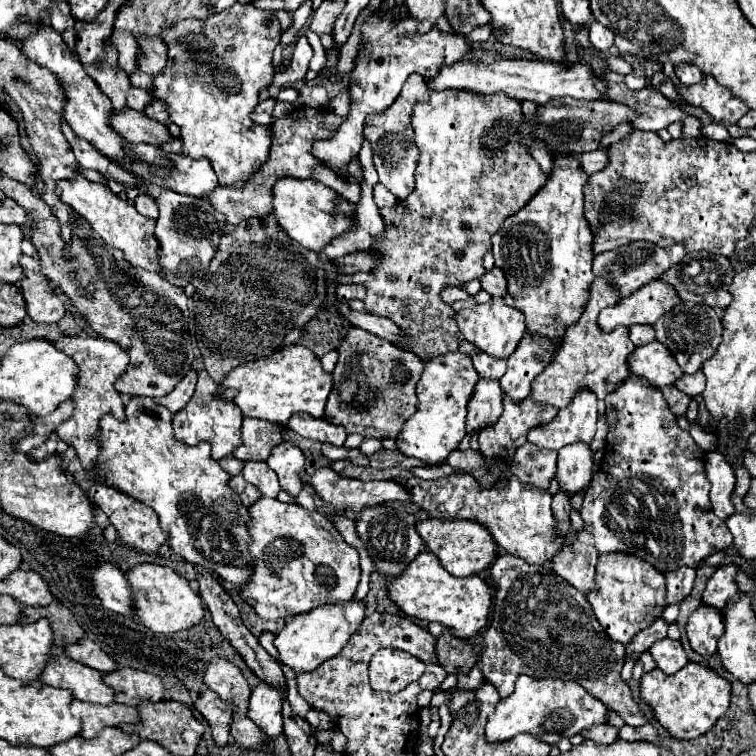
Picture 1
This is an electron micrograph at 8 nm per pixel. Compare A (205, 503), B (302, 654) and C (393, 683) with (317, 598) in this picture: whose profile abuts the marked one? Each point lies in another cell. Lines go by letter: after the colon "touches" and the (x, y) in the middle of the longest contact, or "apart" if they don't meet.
A: touches (248, 549)
B: touches (316, 607)
C: apart

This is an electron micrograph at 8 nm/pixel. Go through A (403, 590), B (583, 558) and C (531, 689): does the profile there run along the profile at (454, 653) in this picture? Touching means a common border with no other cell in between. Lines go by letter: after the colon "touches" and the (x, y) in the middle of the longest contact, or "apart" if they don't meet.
A: touches (454, 636)
B: apart
C: apart

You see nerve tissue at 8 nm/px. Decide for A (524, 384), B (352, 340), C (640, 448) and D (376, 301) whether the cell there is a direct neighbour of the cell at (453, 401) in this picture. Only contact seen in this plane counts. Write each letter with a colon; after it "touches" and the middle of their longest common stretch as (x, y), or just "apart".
A: apart
B: touches (416, 400)
C: apart
D: touches (441, 355)

